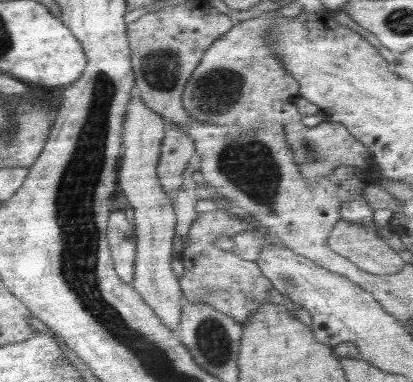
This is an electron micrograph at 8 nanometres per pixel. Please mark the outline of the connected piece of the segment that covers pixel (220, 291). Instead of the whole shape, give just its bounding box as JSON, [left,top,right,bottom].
[179,211,312,326]

